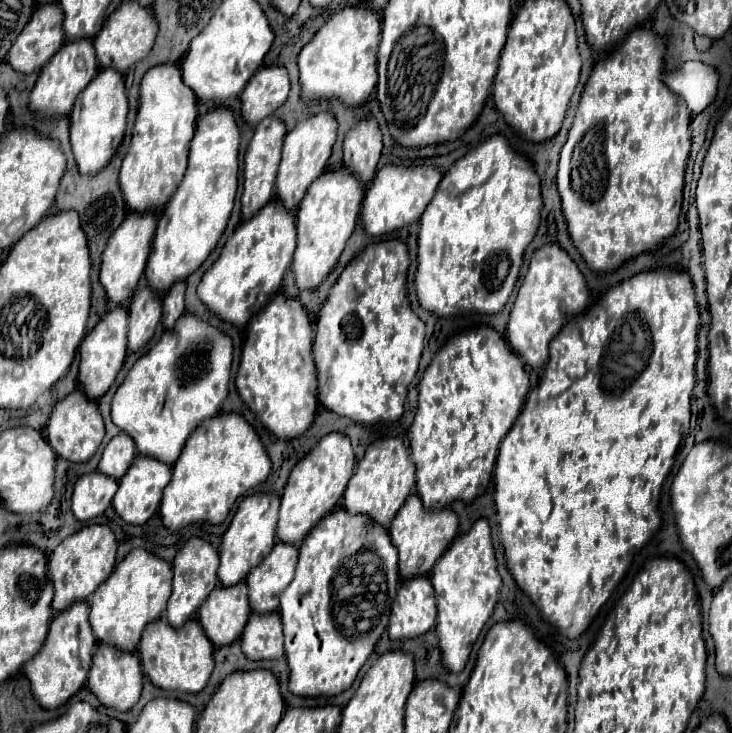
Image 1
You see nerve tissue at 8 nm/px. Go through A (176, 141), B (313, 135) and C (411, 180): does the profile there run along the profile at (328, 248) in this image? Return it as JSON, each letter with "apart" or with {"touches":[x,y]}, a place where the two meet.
{"A":"apart","B":{"touches":[307,189]},"C":{"touches":[362,202]}}

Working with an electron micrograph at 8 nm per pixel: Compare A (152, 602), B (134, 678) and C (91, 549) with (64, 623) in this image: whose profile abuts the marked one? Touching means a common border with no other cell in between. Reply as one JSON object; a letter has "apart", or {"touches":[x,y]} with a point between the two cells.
{"A":{"touches":[89,621]},"B":{"touches":[90,664]},"C":{"touches":[69,605]}}

